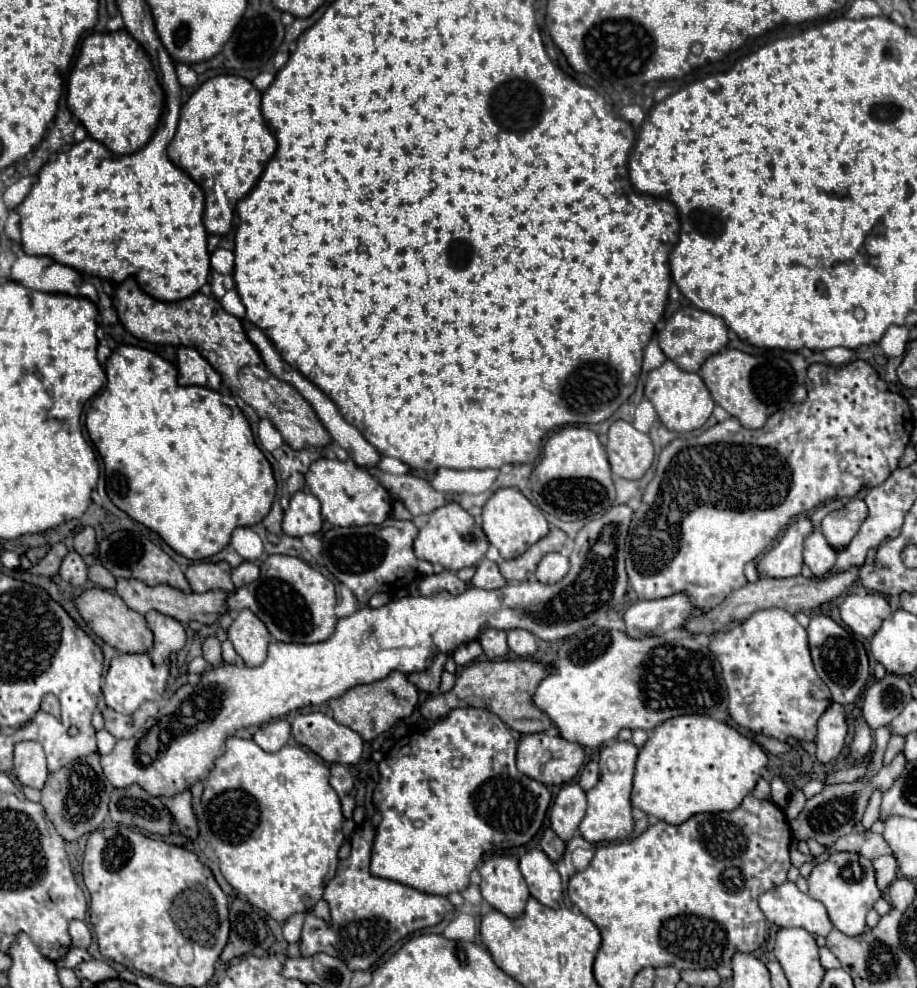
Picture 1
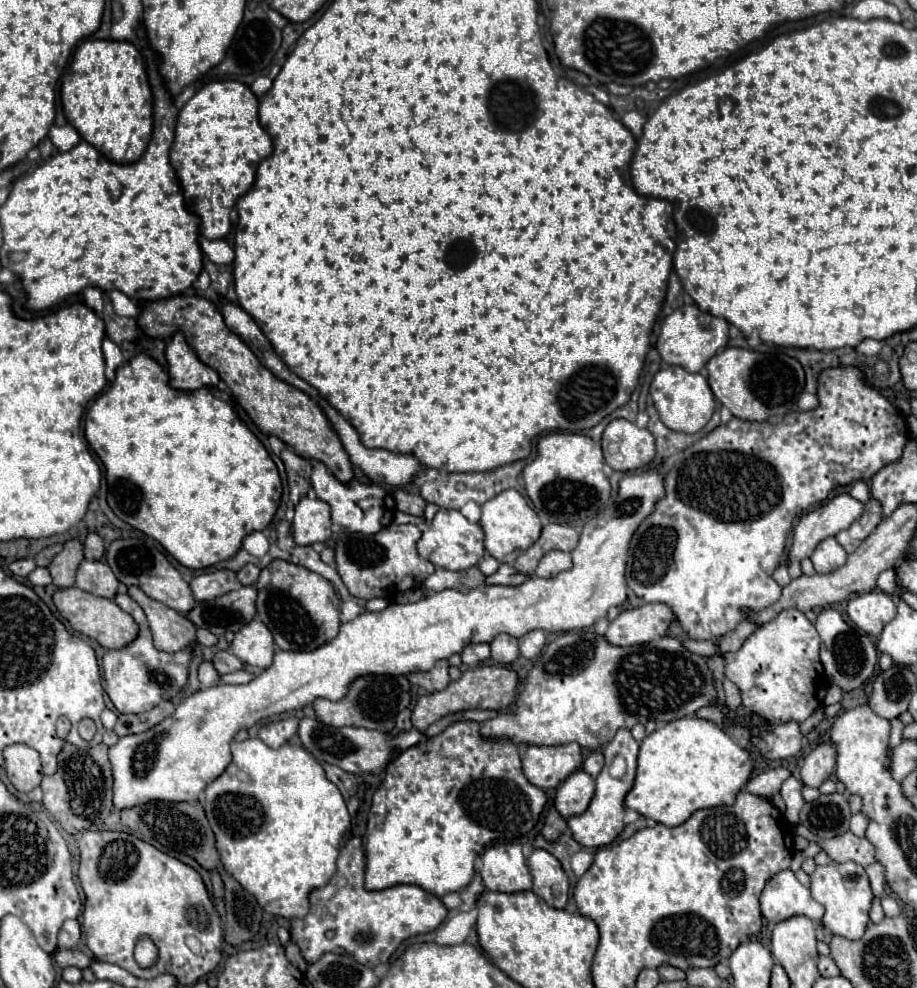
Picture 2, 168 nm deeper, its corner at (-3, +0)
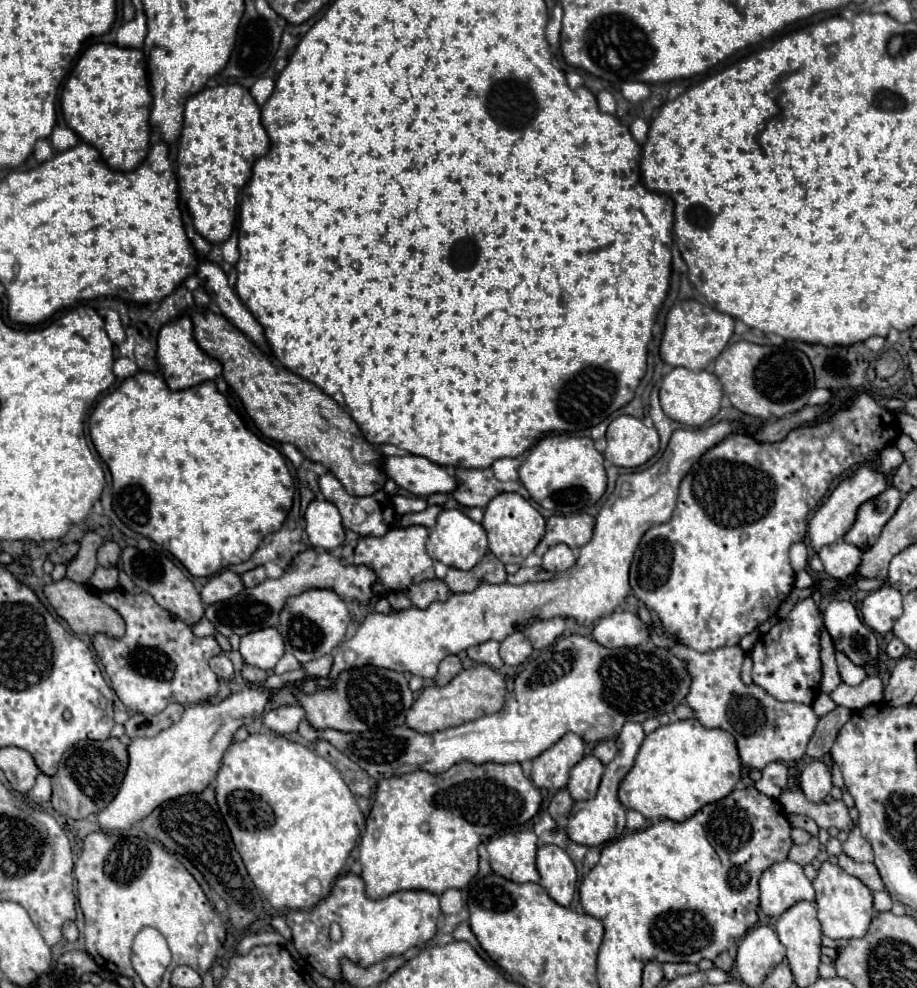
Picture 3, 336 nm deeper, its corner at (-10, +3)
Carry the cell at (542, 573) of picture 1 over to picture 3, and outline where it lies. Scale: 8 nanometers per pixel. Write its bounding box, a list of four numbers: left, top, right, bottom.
[542,545,576,573]

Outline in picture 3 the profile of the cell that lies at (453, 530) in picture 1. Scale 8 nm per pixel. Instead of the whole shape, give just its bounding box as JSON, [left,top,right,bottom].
[426,509,488,569]

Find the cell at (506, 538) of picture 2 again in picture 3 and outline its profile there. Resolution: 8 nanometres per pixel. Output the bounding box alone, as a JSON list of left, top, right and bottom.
[482,493,546,565]

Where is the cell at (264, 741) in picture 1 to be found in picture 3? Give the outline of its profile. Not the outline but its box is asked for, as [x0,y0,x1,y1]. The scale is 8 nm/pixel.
[262,707,306,735]

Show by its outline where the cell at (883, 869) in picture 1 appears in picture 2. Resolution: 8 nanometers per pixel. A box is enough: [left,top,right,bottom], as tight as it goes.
[865,864,885,898]

